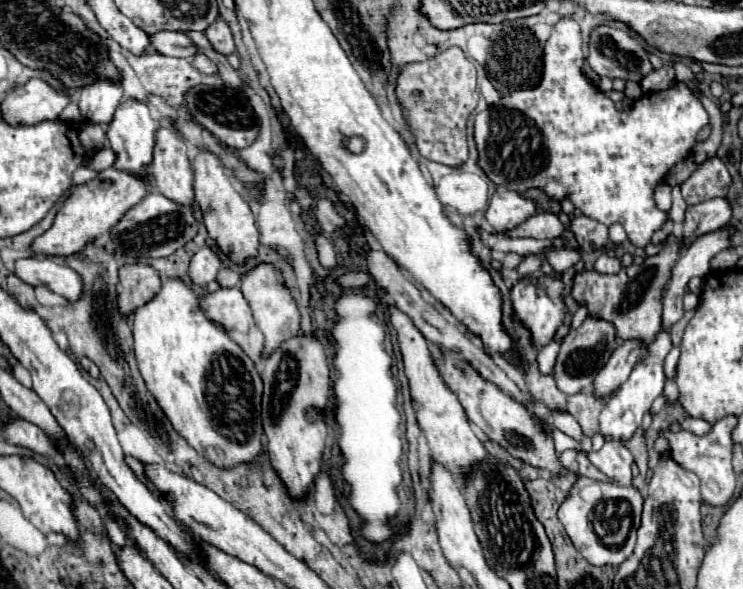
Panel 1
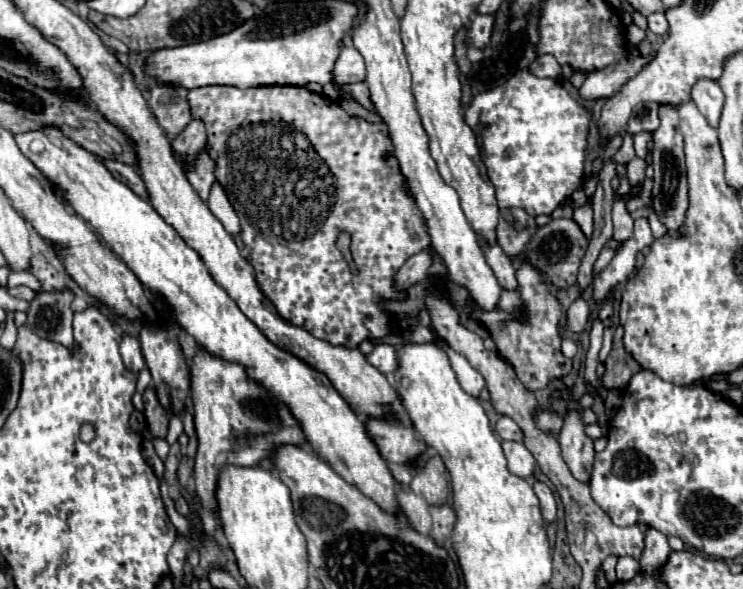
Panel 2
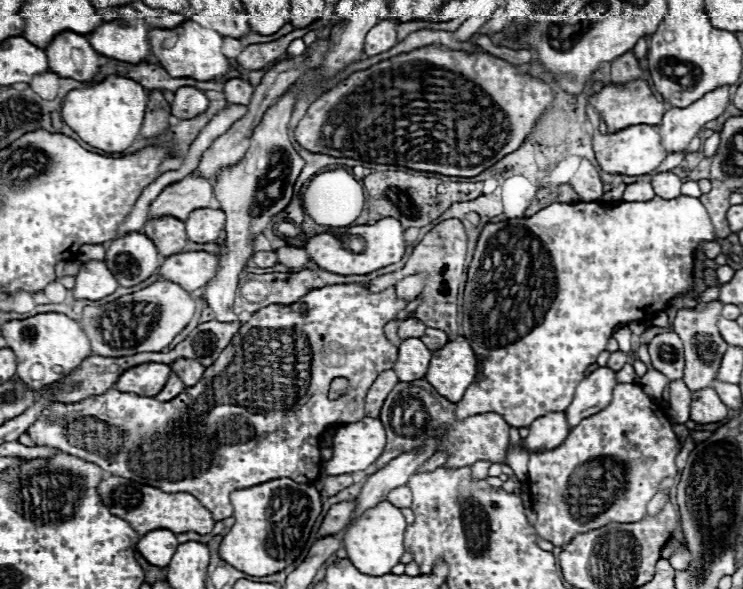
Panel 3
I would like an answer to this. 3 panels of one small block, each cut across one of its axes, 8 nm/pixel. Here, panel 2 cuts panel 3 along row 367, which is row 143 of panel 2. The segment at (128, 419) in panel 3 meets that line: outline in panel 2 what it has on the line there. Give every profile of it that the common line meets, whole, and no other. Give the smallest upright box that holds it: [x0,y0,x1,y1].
[188,86,426,348]

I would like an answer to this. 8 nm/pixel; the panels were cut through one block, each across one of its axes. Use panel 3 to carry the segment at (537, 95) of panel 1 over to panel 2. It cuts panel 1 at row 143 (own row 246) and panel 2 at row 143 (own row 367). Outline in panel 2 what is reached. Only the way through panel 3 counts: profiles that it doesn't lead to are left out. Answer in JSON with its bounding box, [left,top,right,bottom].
[466,68,592,216]

